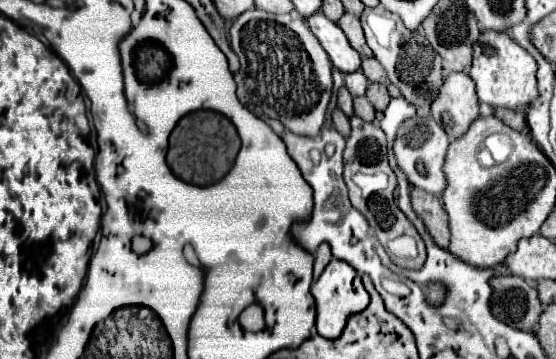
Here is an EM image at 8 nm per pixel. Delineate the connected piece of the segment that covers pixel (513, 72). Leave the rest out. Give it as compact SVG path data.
M485 30L473 46L473 66L469 76L477 84L479 102L489 104L493 108L509 108L523 110L537 100L537 62L535 58L517 42L513 42L507 34L495 34L493 30Z

